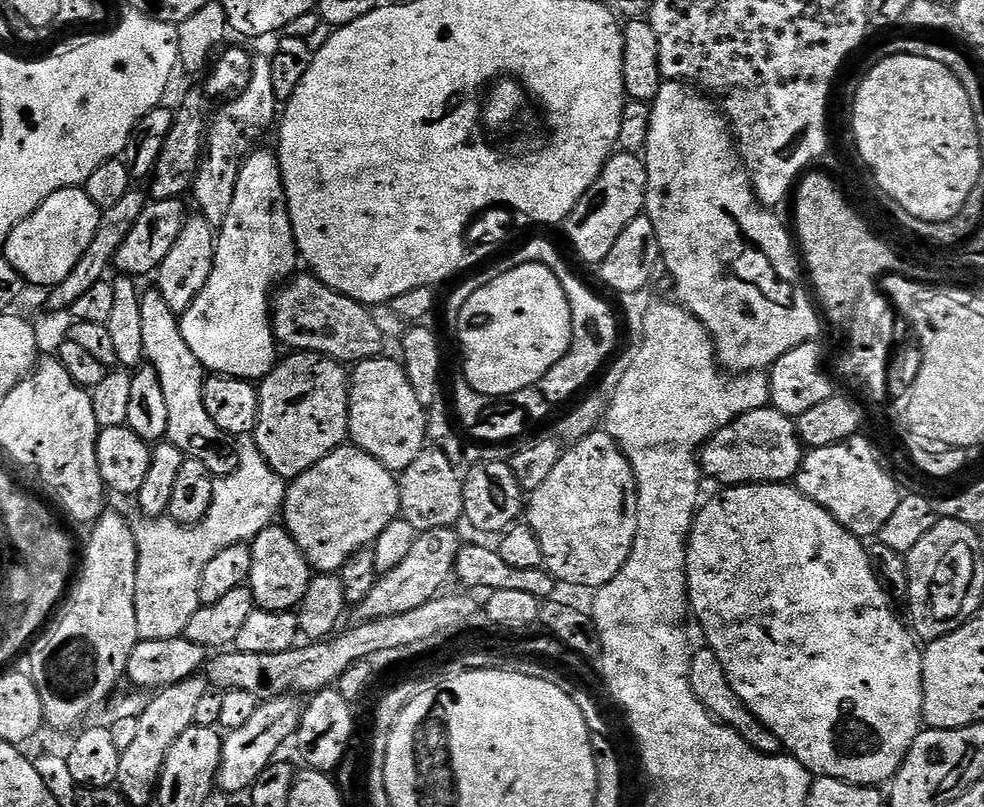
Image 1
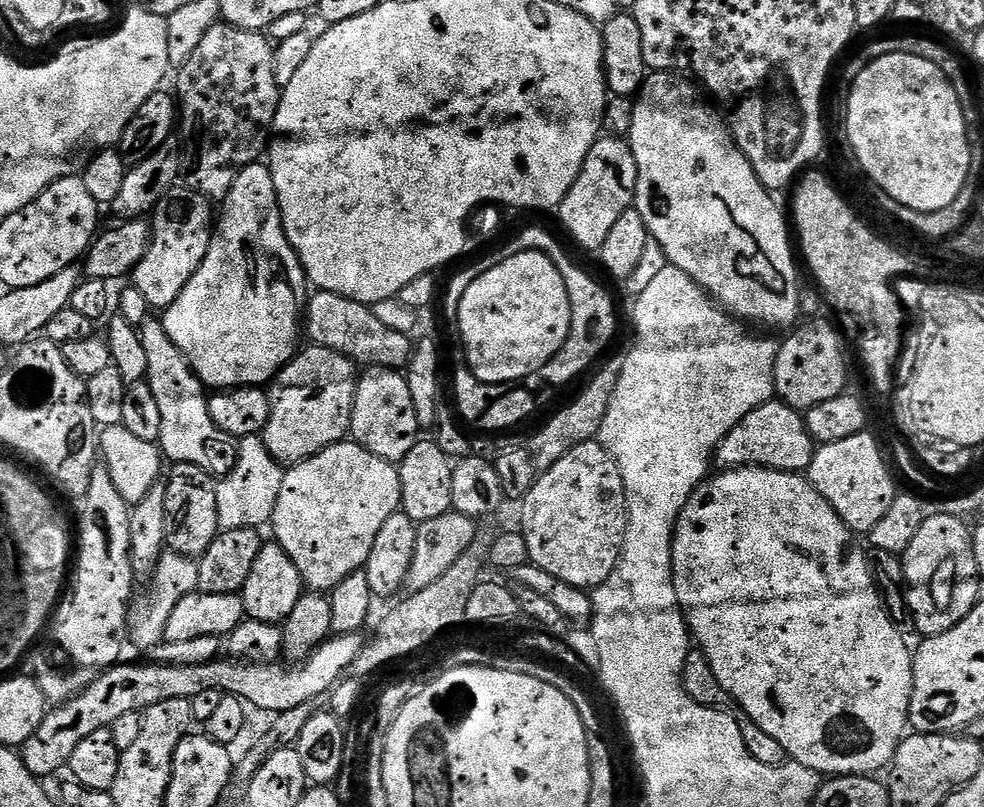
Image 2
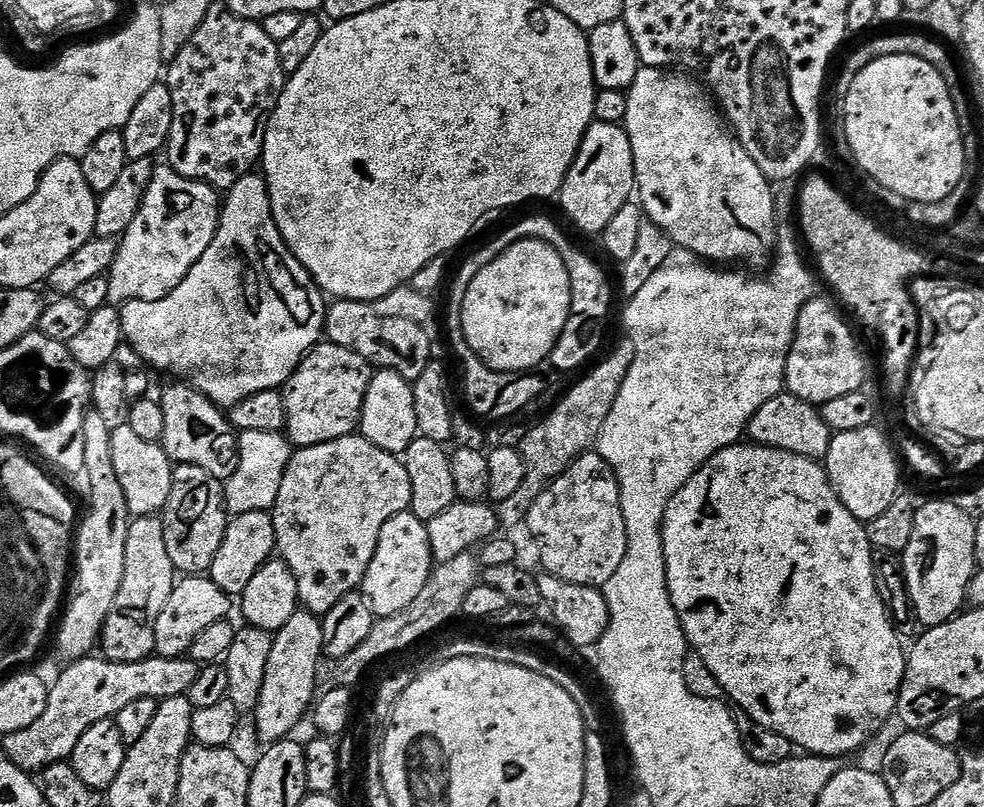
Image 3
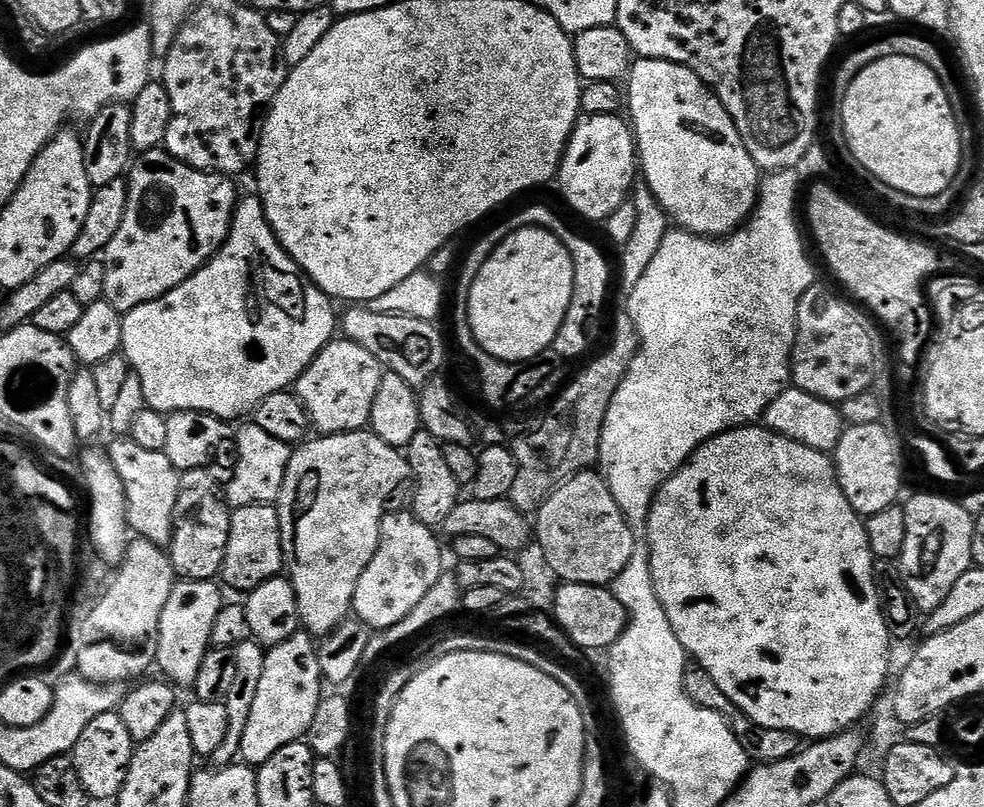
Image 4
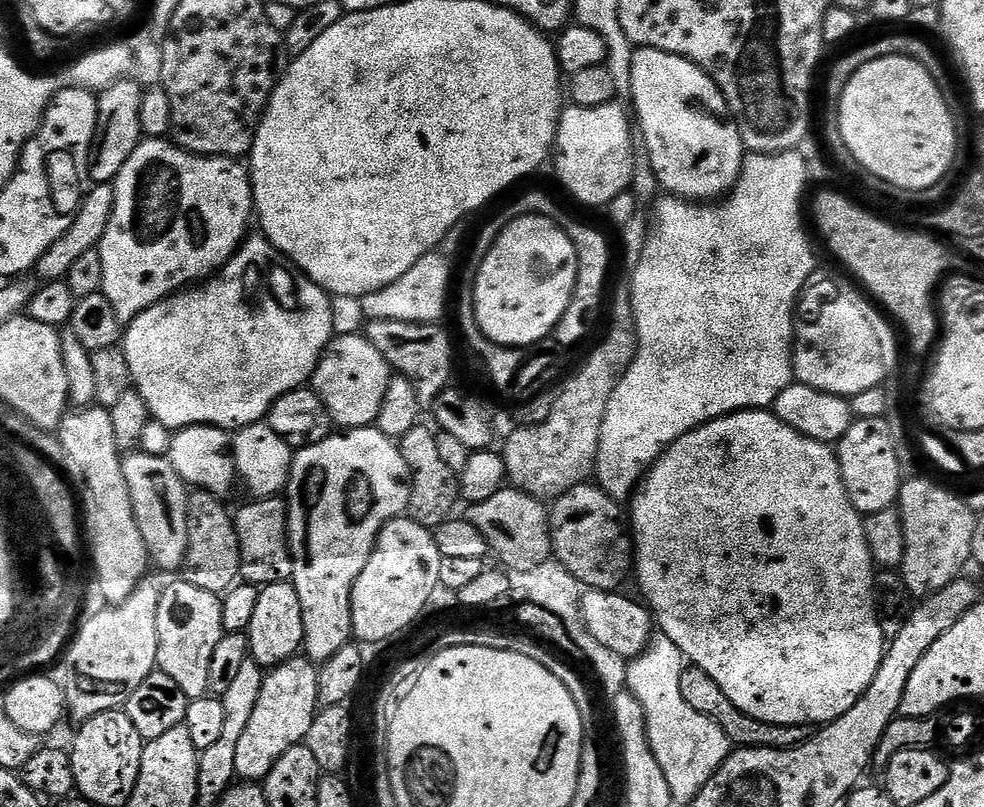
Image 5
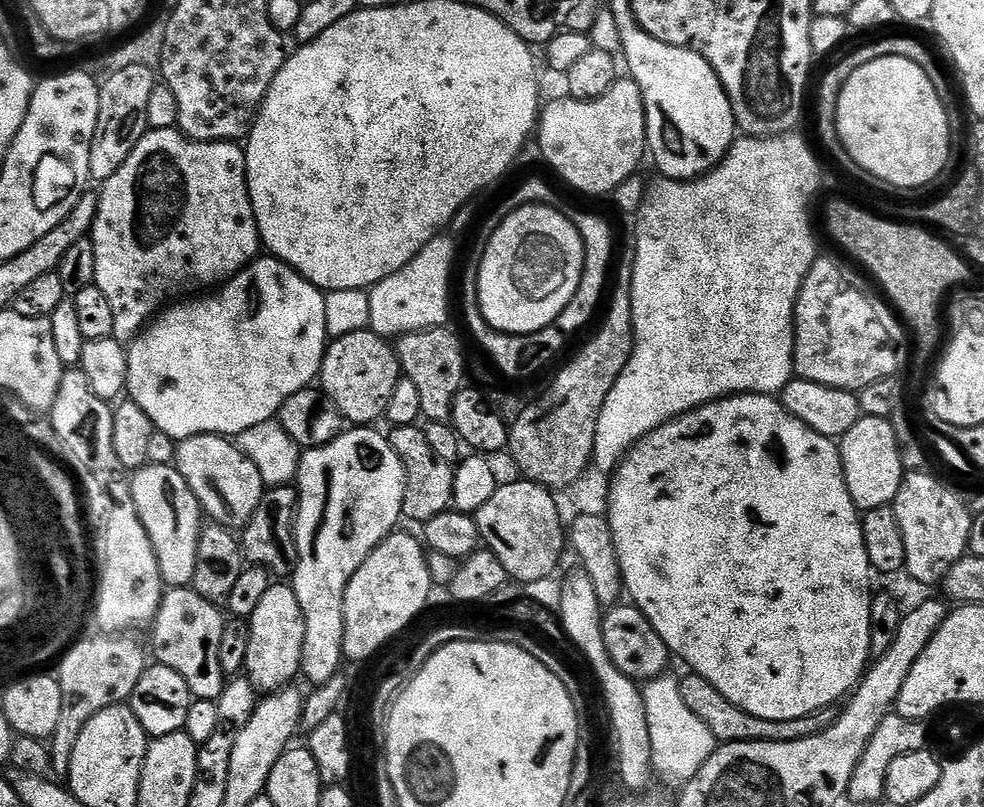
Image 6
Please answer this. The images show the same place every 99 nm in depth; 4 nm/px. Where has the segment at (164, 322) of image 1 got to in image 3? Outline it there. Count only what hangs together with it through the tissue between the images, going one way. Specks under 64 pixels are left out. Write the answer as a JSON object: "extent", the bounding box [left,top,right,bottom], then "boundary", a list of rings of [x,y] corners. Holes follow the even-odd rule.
{"extent":[158,382,238,482],"boundary":[[[183,382],[172,385],[158,396],[162,414],[166,414],[166,430],[162,447],[176,464],[202,466],[214,478],[226,482],[238,459],[238,436],[227,415],[212,401],[206,399],[196,388]]]}

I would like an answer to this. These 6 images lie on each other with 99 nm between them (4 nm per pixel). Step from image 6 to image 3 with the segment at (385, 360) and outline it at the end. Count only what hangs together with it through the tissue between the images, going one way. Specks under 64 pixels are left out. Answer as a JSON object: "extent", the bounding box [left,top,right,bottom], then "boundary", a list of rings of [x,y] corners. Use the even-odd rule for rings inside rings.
{"extent":[282,342,373,449],"boundary":[[[331,342],[317,344],[305,356],[298,370],[294,370],[294,374],[282,389],[286,406],[286,435],[289,441],[297,449],[302,449],[353,435],[359,429],[360,415],[366,402],[366,390],[370,390],[373,375],[372,365],[366,362],[366,358],[362,358],[362,354],[354,354],[354,350],[346,350],[346,346]]]}

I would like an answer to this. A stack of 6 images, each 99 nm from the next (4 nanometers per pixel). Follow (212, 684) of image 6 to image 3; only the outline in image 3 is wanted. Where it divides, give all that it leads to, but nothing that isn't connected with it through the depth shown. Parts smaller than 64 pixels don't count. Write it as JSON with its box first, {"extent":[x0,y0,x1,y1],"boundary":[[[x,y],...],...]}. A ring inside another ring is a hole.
{"extent":[154,574,234,658],"boundary":[[[194,574],[179,579],[154,626],[155,655],[166,658],[185,655],[191,649],[194,638],[198,638],[206,626],[214,626],[214,622],[225,619],[231,608],[234,608],[233,601],[218,589],[211,577]]]}

